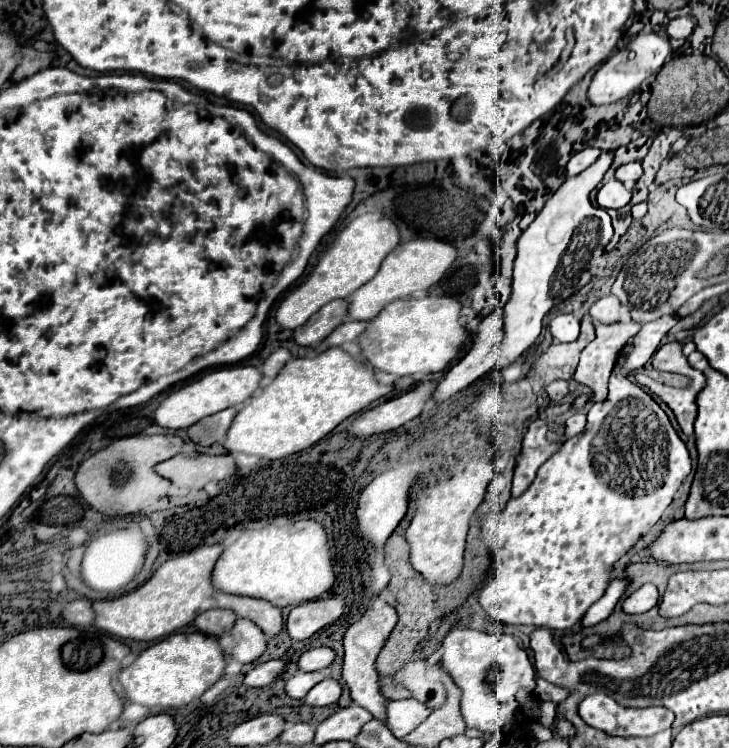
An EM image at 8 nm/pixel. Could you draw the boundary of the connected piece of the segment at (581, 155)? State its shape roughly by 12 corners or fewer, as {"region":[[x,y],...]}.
{"region":[[587,147],[571,157],[567,163],[567,175],[575,177],[603,151]]}

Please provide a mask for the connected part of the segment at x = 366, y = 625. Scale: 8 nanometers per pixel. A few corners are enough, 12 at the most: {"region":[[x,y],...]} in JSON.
{"region":[[389,605],[369,609],[345,637],[351,699],[385,721],[375,659],[397,623]]}

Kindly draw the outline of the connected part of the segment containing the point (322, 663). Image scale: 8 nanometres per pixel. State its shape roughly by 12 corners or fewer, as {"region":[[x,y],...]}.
{"region":[[315,647],[301,655],[301,671],[319,671],[333,663],[335,651]]}

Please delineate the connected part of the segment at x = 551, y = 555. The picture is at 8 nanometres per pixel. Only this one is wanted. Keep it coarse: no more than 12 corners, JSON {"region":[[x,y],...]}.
{"region":[[629,375],[489,513],[483,615],[569,631],[691,473]]}

